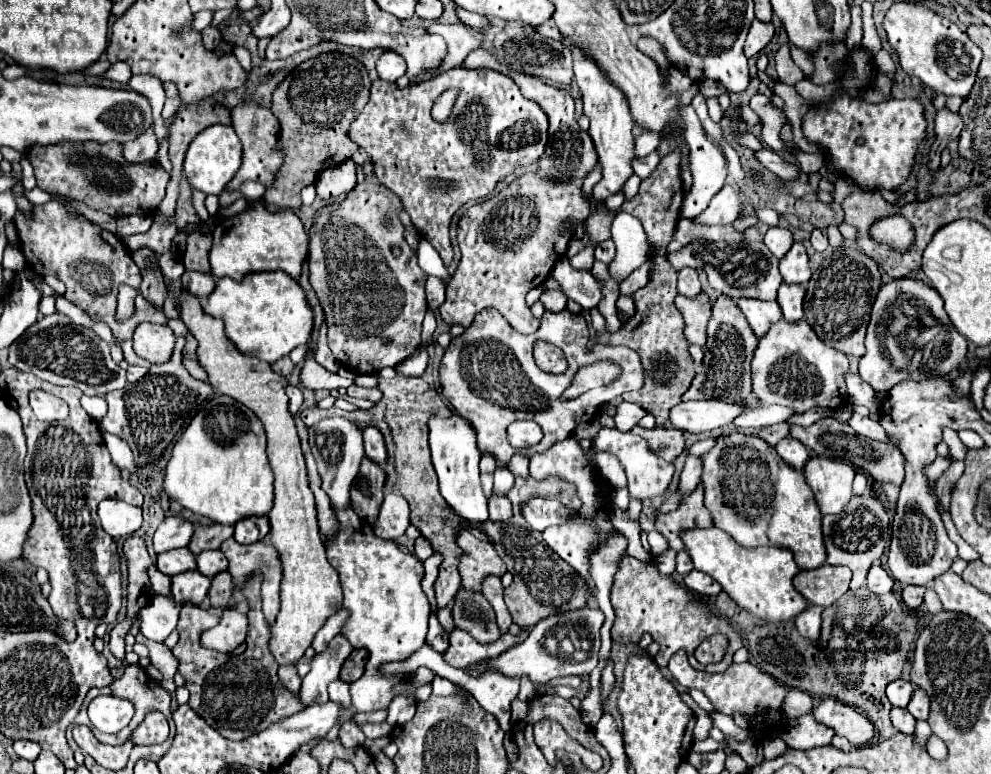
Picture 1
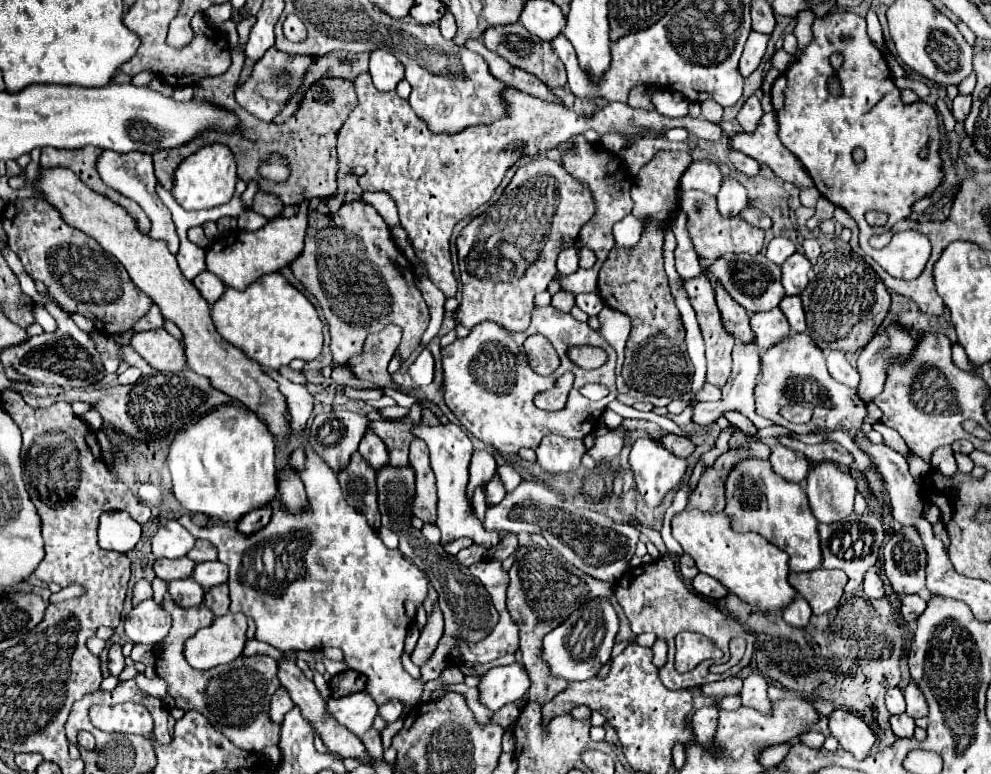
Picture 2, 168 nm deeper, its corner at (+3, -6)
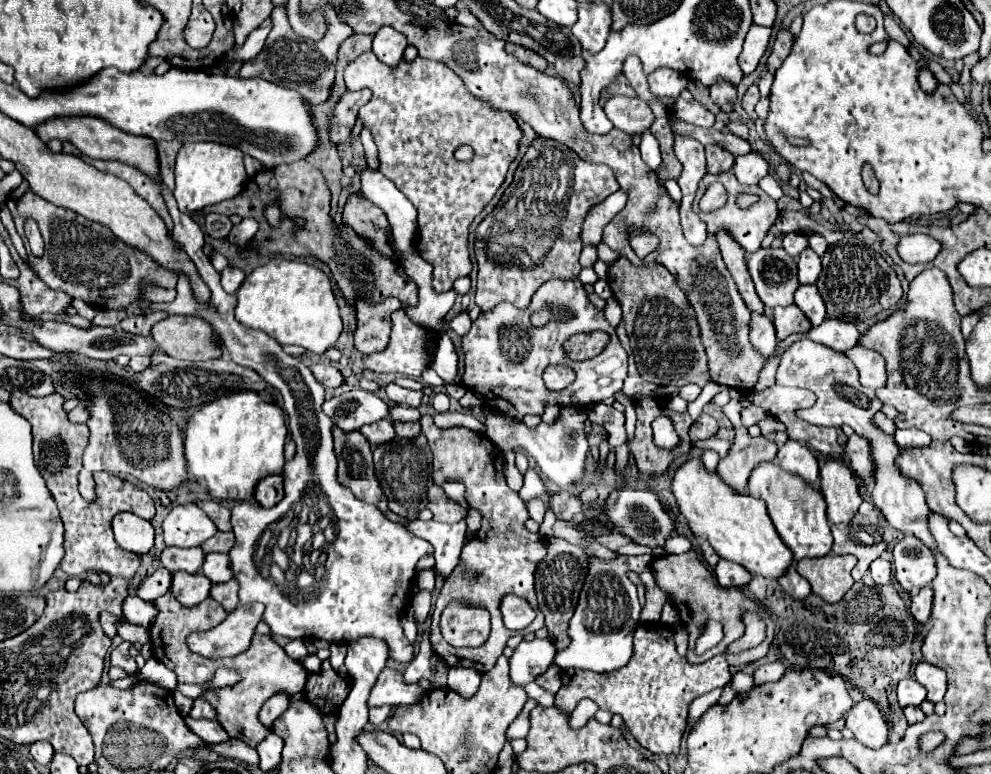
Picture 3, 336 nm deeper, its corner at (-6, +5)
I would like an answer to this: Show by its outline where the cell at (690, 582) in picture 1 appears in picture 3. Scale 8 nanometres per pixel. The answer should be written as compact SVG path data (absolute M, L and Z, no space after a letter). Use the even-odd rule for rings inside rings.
M720 559L718 565L714 567L714 575L720 587L744 587L752 577L748 571L742 569L742 565L736 565L724 559Z

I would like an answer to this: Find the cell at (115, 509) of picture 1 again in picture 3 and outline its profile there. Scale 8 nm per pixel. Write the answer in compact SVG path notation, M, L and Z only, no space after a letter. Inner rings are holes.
M130 511L118 513L112 521L114 537L120 547L126 551L144 555L154 545L154 527L148 519L142 519Z

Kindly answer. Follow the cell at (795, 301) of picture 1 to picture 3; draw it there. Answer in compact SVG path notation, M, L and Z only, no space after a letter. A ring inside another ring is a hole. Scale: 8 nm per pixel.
M800 285L794 293L794 303L802 309L802 313L806 313L812 325L820 325L824 321L824 301L820 301L816 285Z

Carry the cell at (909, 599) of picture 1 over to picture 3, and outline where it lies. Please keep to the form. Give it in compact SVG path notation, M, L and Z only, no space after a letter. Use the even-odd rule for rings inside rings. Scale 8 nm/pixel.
M924 587L924 589L920 589L918 595L912 597L910 611L918 623L926 623L930 617L930 609L932 609L932 589Z

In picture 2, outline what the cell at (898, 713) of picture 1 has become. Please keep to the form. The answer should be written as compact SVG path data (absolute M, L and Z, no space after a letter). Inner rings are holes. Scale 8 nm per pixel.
M899 714L899 716L891 716L891 728L895 732L895 736L899 738L911 738L913 730L915 730L915 720L907 714Z

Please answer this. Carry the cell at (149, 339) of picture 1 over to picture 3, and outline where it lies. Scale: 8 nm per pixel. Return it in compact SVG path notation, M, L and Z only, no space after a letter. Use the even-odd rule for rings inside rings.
M170 315L152 327L152 337L174 359L206 361L222 353L220 345L214 345L214 329L198 317Z

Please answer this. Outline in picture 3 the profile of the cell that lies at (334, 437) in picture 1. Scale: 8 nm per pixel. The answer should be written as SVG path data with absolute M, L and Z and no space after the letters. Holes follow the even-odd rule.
M354 389L354 391L342 393L322 405L322 411L344 433L358 431L362 425L386 419L388 409L390 407L378 395L368 393L364 389Z

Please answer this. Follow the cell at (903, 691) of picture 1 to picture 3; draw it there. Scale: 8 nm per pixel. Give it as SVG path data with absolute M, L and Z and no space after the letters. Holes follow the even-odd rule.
M906 677L898 683L898 703L902 707L920 705L924 699L926 699L926 691L914 677Z

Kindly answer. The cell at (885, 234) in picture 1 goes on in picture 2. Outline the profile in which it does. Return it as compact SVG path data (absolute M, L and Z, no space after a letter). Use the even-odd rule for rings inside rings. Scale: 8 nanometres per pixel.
M829 12L823 20L813 22L811 32L813 40L771 88L771 102L779 124L777 136L803 164L821 196L843 208L857 222L863 252L891 276L913 280L923 272L931 256L931 242L927 236L915 230L909 230L909 234L893 234L891 242L881 250L873 248L869 238L885 234L895 222L909 218L913 204L939 188L943 170L937 110L927 102L903 104L883 54L867 36L865 18L853 12ZM843 34L847 34L849 40L841 40ZM833 52L841 52L845 58L839 70L833 70L829 64ZM829 78L839 80L839 96L829 92ZM923 146L929 146L927 158L919 156ZM855 148L863 148L865 152L861 164L853 162L851 154ZM867 210L887 212L889 222L883 228L869 226L865 222Z

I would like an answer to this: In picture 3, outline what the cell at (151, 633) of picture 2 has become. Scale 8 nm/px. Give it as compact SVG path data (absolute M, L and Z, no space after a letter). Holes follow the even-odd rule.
M128 597L124 601L124 617L134 625L150 629L156 623L156 615L158 609L154 601L142 601L140 597Z

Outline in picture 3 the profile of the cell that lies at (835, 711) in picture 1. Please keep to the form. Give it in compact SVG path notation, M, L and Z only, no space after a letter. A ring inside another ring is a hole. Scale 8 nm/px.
M862 699L846 713L846 727L854 733L854 739L870 749L880 749L888 741L888 723L880 709L870 701Z

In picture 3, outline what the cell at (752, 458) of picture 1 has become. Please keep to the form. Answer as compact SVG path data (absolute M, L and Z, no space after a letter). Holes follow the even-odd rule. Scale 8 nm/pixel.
M768 461L768 463L760 463L750 473L748 493L766 503L768 515L774 527L778 529L778 535L790 547L796 561L804 557L824 557L830 553L832 533L826 519L826 501L814 485L808 485L802 477L796 477L794 473L780 469L778 463Z

